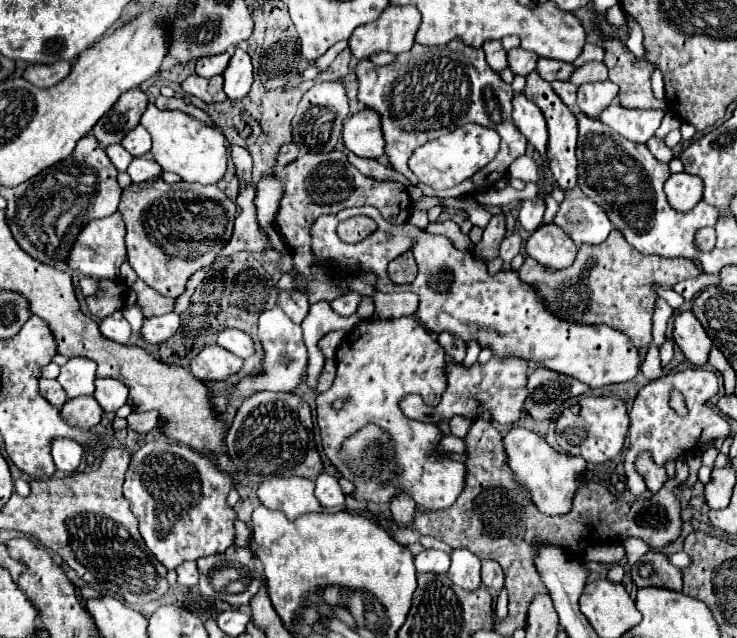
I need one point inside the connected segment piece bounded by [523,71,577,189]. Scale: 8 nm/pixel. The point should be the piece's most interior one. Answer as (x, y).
(562, 124)

